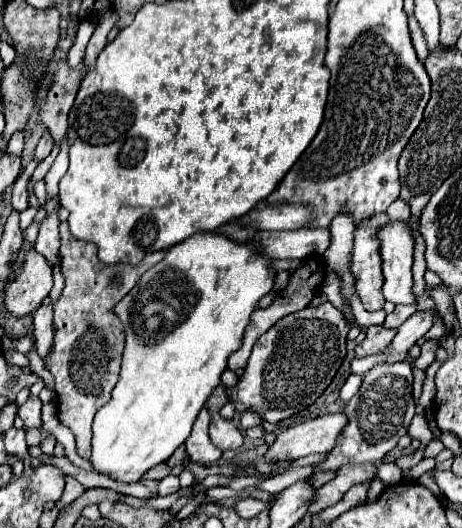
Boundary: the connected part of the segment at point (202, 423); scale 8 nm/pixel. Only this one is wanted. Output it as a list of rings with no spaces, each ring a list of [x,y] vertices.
[[[202,408],[198,418],[196,418],[196,422],[194,422],[192,434],[184,442],[186,452],[188,452],[192,464],[210,466],[210,464],[214,464],[222,456],[222,450],[210,442],[208,424],[210,424],[210,412],[206,408]]]

